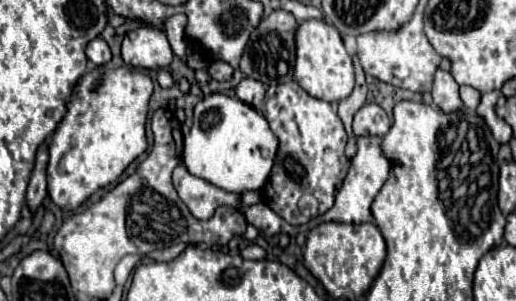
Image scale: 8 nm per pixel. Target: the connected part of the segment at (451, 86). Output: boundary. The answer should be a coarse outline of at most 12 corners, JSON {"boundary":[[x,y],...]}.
{"boundary":[[438,70],[432,82],[432,100],[454,112],[462,106],[458,84],[450,72]]}

